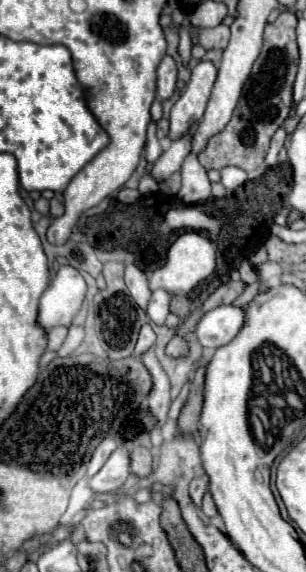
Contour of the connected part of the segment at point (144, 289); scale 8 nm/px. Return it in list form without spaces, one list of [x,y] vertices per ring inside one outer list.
[[[126,263],[124,281],[126,281],[126,287],[128,287],[132,299],[136,301],[136,305],[146,307],[150,301],[150,289],[148,289],[148,279],[146,279],[144,271],[140,271],[134,263]]]

